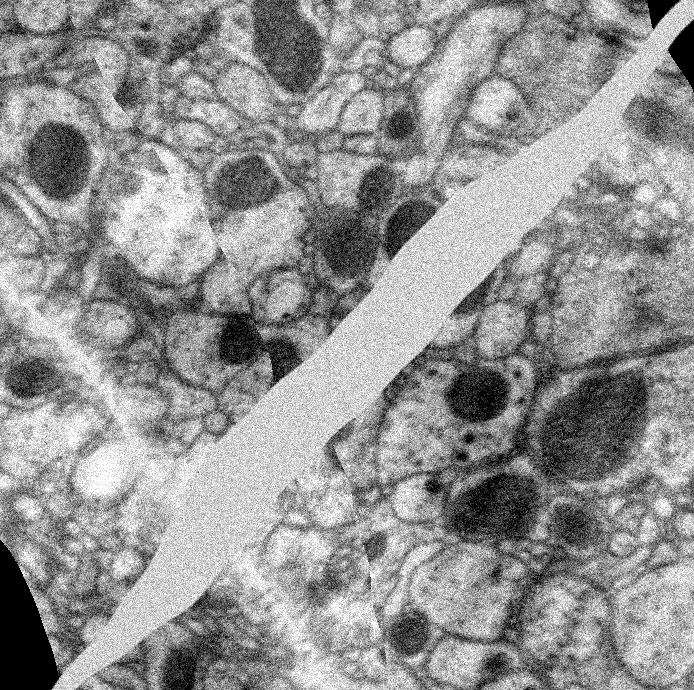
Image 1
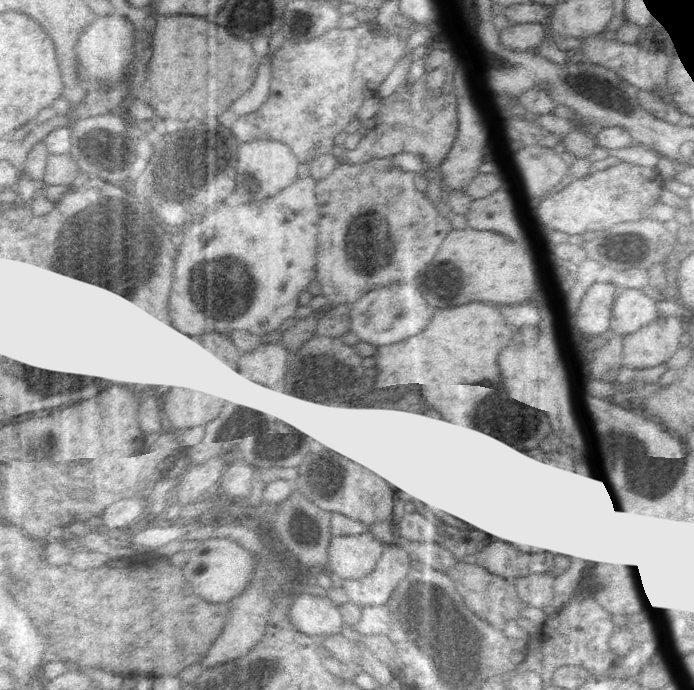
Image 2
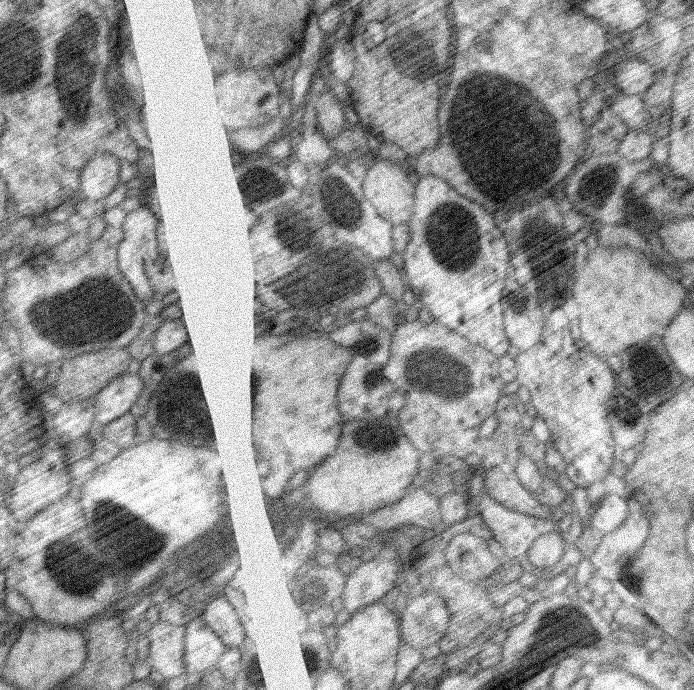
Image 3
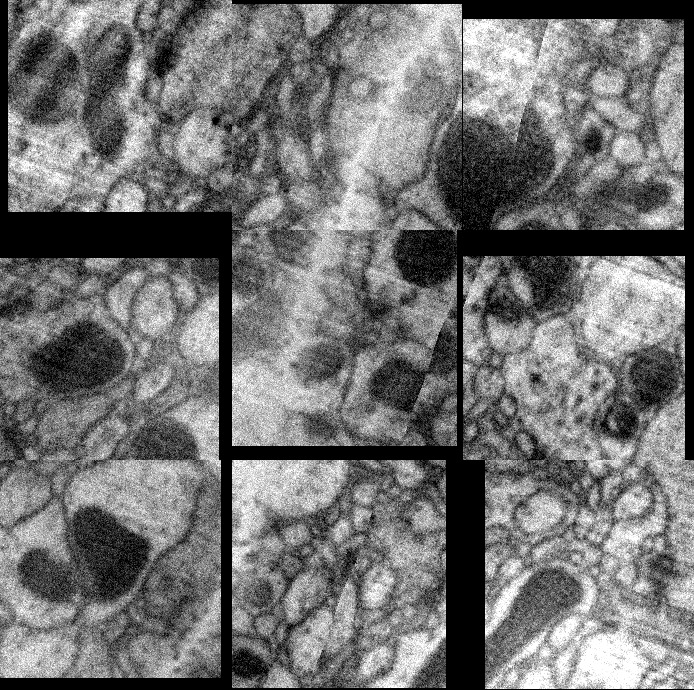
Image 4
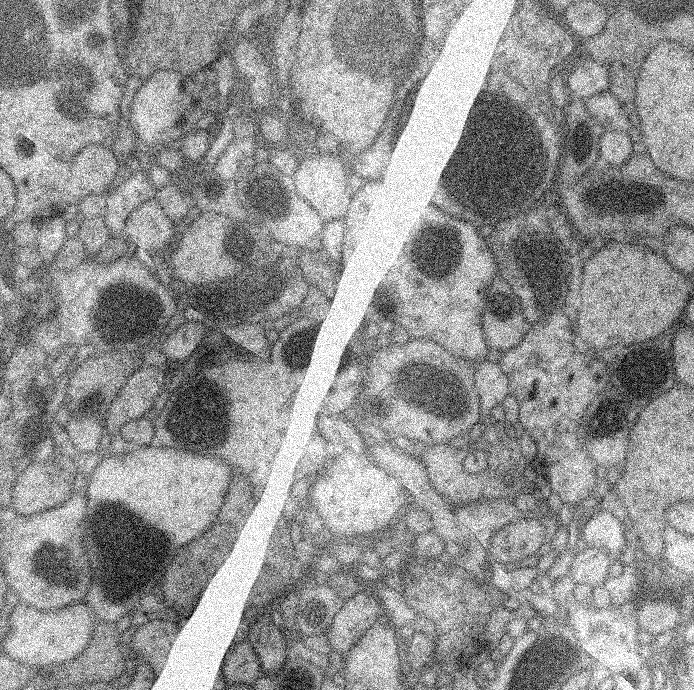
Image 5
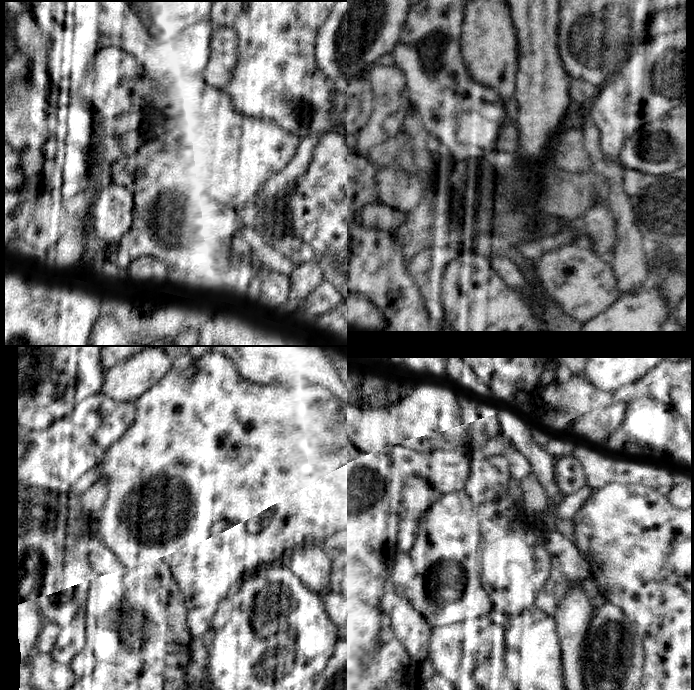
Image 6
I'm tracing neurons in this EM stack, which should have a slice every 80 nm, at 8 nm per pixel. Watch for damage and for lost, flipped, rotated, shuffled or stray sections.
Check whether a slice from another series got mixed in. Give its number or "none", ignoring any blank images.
6

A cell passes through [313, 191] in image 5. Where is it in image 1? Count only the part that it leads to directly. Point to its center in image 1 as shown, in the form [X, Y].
[503, 328]

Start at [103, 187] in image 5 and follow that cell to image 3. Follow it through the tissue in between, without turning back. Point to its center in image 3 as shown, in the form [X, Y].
[102, 177]

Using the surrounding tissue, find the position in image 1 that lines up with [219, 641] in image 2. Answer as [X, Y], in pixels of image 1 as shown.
[501, 36]

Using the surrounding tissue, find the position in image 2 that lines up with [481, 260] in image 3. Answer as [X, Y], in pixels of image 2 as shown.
[230, 245]

